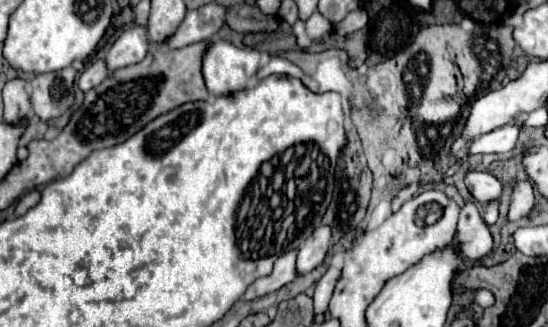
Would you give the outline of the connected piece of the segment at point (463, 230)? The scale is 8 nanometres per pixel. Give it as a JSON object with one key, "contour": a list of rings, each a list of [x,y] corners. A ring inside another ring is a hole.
{"contour":[[[466,203],[460,211],[458,229],[454,235],[454,249],[462,255],[462,259],[478,261],[488,255],[494,247],[492,233],[484,219],[480,217],[476,203]]]}

